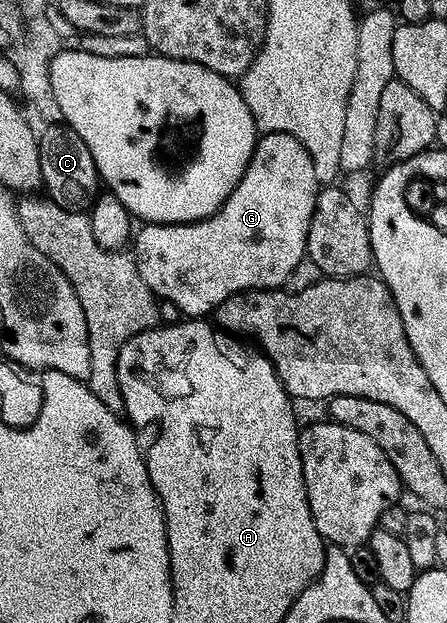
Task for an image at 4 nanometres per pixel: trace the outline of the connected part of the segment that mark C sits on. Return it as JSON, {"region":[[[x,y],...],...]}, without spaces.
{"region":[[[55,123],[39,133],[42,188],[44,192],[48,191],[46,196],[51,203],[67,212],[84,212],[92,207],[101,191],[100,171],[90,154],[90,146],[86,146],[68,124]]]}

